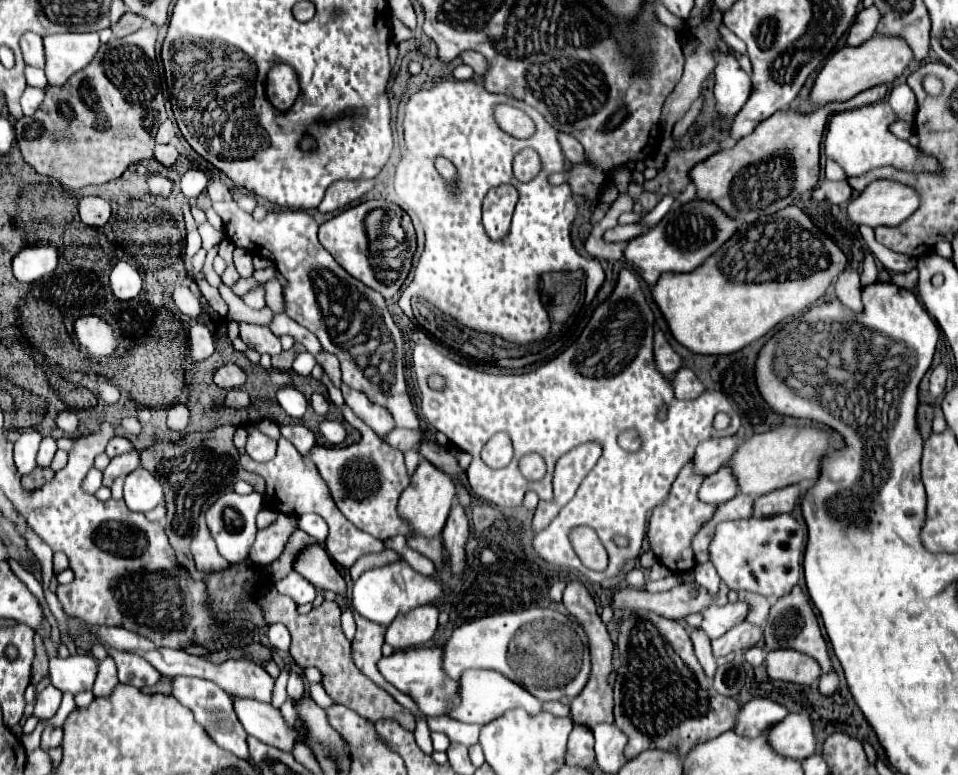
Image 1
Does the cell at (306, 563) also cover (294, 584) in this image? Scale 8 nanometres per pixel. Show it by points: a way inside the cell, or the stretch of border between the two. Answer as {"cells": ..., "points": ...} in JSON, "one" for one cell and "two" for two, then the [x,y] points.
{"cells":"two","points":[[293,570],[296,570],[302,577],[305,577],[310,583],[312,583],[316,590]]}

